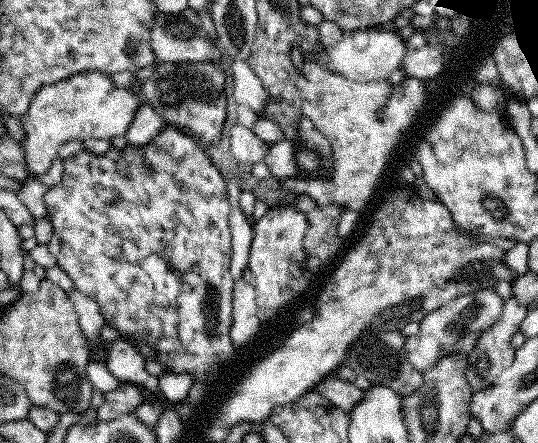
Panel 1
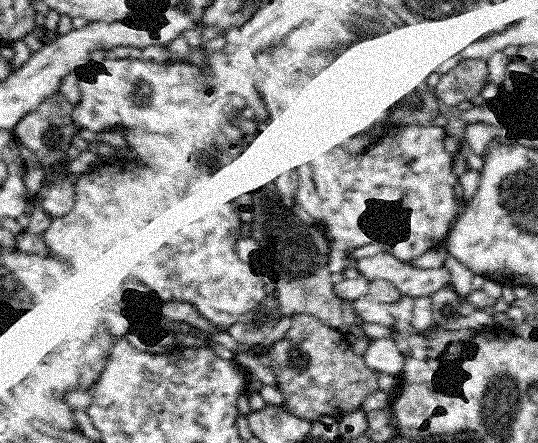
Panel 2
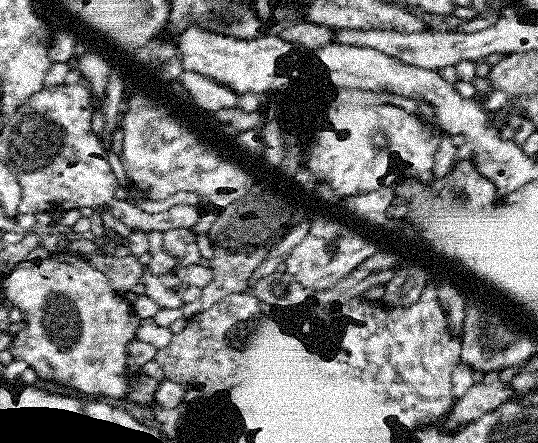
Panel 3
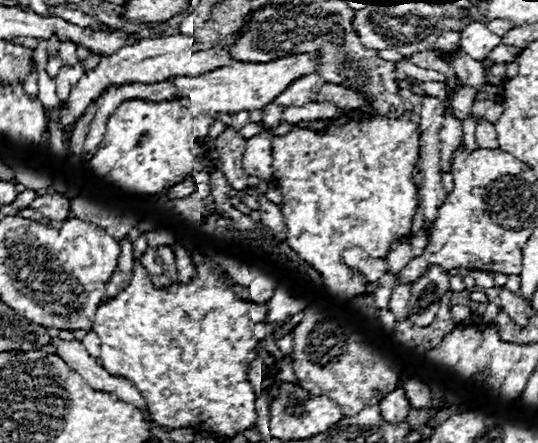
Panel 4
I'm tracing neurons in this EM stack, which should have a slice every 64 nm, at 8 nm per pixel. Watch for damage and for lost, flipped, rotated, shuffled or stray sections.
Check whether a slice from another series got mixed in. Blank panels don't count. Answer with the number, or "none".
1

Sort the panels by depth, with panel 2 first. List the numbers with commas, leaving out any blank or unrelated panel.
2, 3, 4

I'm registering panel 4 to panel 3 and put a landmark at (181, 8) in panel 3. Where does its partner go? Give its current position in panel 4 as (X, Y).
(332, 20)

